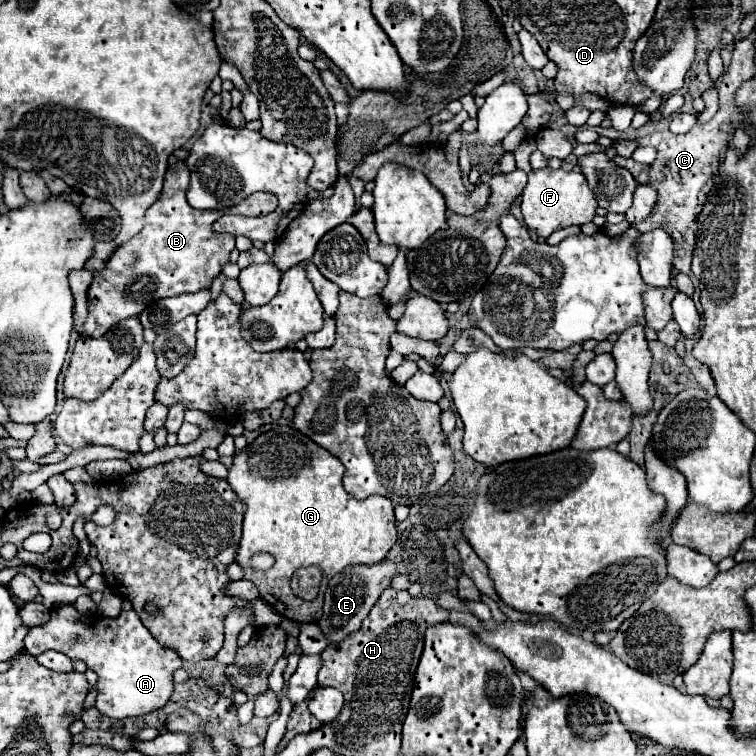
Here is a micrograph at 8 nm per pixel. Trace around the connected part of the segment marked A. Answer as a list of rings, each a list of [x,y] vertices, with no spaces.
[[[62,604],[54,610],[50,610],[50,620],[44,626],[30,628],[26,636],[26,652],[32,656],[42,654],[44,650],[62,652],[71,660],[84,660],[88,668],[92,668],[98,674],[98,698],[96,708],[110,716],[110,718],[126,718],[126,716],[142,716],[148,714],[160,706],[164,706],[172,694],[172,672],[182,666],[180,656],[162,646],[152,638],[152,634],[146,630],[146,626],[140,622],[138,614],[134,610],[122,612],[118,618],[98,618],[94,614],[80,614],[72,604]]]

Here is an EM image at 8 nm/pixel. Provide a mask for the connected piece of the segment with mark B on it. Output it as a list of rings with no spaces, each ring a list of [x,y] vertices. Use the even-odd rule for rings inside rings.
[[[178,162],[174,168],[168,168],[164,176],[164,188],[160,198],[146,210],[144,216],[144,228],[140,234],[136,234],[126,244],[118,246],[114,254],[106,260],[104,268],[94,274],[92,286],[88,288],[88,318],[84,320],[82,334],[90,338],[100,338],[116,326],[120,320],[138,316],[150,302],[168,298],[168,296],[180,296],[190,292],[200,292],[204,288],[210,288],[212,280],[222,272],[224,264],[230,262],[230,252],[234,250],[234,236],[232,234],[216,234],[212,230],[212,224],[224,213],[239,216],[264,216],[276,210],[278,198],[272,192],[254,192],[248,198],[244,198],[238,205],[224,210],[196,210],[188,204],[186,192],[190,188],[190,172],[184,162]]]

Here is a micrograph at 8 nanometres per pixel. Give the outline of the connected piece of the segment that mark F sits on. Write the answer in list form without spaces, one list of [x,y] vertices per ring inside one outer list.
[[[540,168],[532,170],[528,174],[528,184],[522,192],[522,216],[526,226],[540,238],[548,238],[554,230],[566,228],[566,226],[582,226],[586,222],[592,222],[596,214],[596,198],[592,190],[588,188],[588,182],[582,172],[572,172],[572,170],[550,170],[550,168]]]

